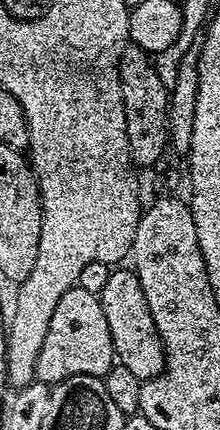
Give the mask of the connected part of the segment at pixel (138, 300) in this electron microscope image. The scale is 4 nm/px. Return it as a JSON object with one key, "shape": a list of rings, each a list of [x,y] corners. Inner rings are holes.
{"shape":[[[124,267],[112,269],[110,279],[106,279],[106,287],[102,287],[98,296],[106,315],[106,327],[110,327],[115,360],[138,375],[143,383],[154,379],[164,369],[164,344],[158,327],[154,327],[154,315],[150,315],[150,303],[146,303],[138,275],[131,268],[120,268]]]}

